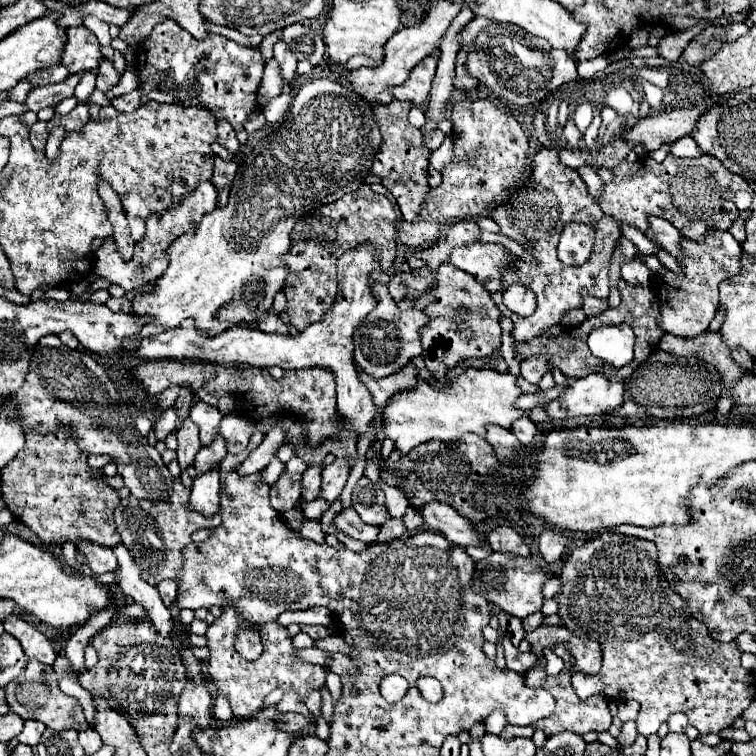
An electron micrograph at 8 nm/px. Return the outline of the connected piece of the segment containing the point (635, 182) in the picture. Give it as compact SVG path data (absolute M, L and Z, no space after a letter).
M673 155L665 157L663 163L643 157L633 165L623 161L615 169L615 179L601 189L601 211L617 221L627 221L645 233L649 227L647 217L657 215L671 221L681 235L701 239L707 231L719 227L729 229L731 223L741 215L749 219L751 209L739 211L733 203L737 191L749 191L751 187L743 177L729 173L715 157L701 155L699 159L677 159Z

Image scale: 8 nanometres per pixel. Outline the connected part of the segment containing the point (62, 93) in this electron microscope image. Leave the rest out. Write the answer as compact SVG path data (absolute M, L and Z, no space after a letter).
M71 73L63 83L55 83L55 85L47 85L47 87L35 87L25 105L31 109L31 111L39 111L43 107L53 107L57 105L59 101L63 101L65 97L71 97L75 93L75 85L81 81L83 73Z

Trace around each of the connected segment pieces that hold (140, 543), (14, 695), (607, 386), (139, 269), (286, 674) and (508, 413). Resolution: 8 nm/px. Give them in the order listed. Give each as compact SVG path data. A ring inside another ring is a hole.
M175 479L171 501L165 505L153 505L149 501L127 501L115 509L115 523L121 533L123 545L129 549L133 559L141 567L141 579L149 585L159 585L165 579L177 579L177 569L181 567L181 549L191 543L191 533L197 529L215 529L221 523L219 515L207 517L201 513L187 513L185 503L188 503L191 489L186 488L181 479Z
M29 661L27 667L25 667L25 673L21 677L13 679L5 687L5 697L7 697L7 703L9 703L11 711L17 713L23 721L37 719L37 721L45 723L47 727L51 727L55 731L63 731L63 729L85 731L85 729L89 729L89 723L87 723L87 719L83 715L83 709L77 703L77 699L65 695L59 689L53 667L51 665L41 665L41 661Z
M591 373L571 385L553 401L543 405L549 419L567 419L579 415L601 415L623 403L623 383L607 381L605 375Z
M211 181L207 183L201 183L193 193L189 193L179 205L175 205L173 209L165 211L163 215L153 215L149 217L147 221L147 231L143 235L143 239L135 245L135 253L133 253L133 259L131 261L121 261L117 249L113 247L111 239L105 241L105 245L95 251L95 267L93 267L93 273L97 277L103 277L103 279L109 279L111 283L117 283L121 285L127 293L133 291L133 289L139 289L151 281L155 281L163 271L165 271L165 253L169 249L169 245L183 233L195 233L195 229L199 227L199 221L205 213L213 211L217 205L217 189Z
M225 609L221 617L217 617L205 637L209 647L209 659L207 659L207 673L209 679L215 683L215 693L221 693L229 699L229 705L233 709L233 717L237 719L253 719L263 709L263 699L273 689L281 687L283 691L295 691L301 701L307 699L307 693L313 689L321 689L325 685L325 669L321 665L311 665L293 655L291 637L287 635L287 629L277 623L265 623L261 625L261 639L263 639L263 655L257 661L245 661L239 657L239 653L233 649L235 631L241 621L237 619L237 613L233 609Z
M465 369L449 385L417 379L417 385L407 391L395 393L389 403L379 411L383 419L383 437L395 443L395 449L409 453L419 443L429 439L457 441L463 433L485 435L485 425L511 427L519 417L527 417L527 411L517 411L513 401L521 395L511 373L499 373L493 369Z

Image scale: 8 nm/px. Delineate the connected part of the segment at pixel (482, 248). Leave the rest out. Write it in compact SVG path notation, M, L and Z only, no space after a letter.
M467 243L463 247L455 247L449 255L449 263L469 275L473 275L489 293L501 289L501 271L507 267L515 255L497 245L497 243Z

